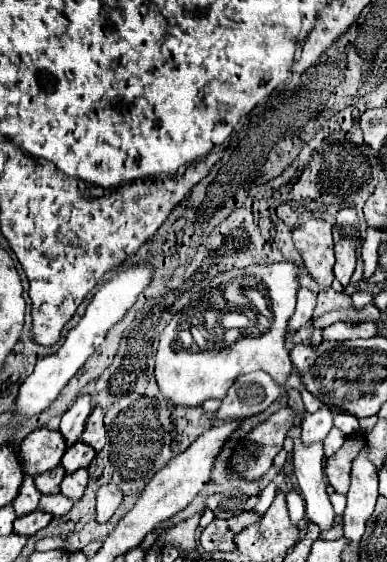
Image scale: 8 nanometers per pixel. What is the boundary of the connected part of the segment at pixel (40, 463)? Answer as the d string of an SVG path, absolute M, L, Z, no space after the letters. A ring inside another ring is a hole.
M40 428L24 438L18 450L18 460L26 476L40 476L60 464L60 458L66 450L64 438L60 432L50 432Z

